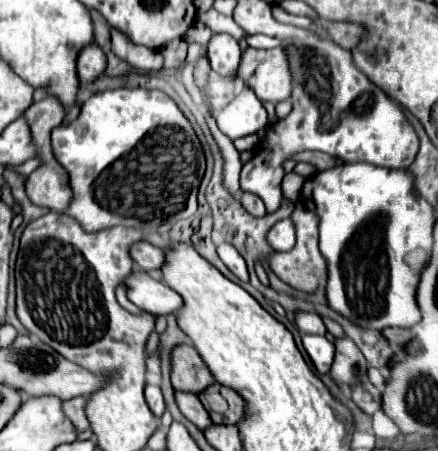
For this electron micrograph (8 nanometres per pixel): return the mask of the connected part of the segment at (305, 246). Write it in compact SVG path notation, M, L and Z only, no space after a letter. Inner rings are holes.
M296 207L292 221L296 223L296 247L290 253L274 253L270 267L288 285L312 293L320 275L326 273L326 261L318 251L318 217Z

